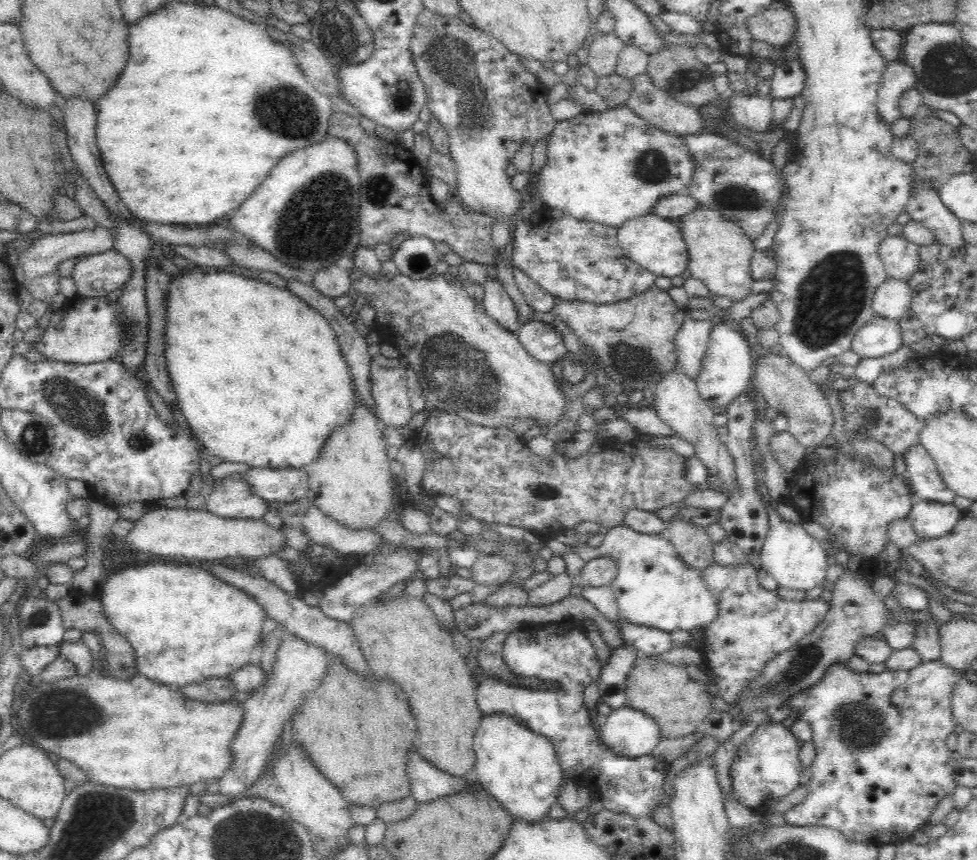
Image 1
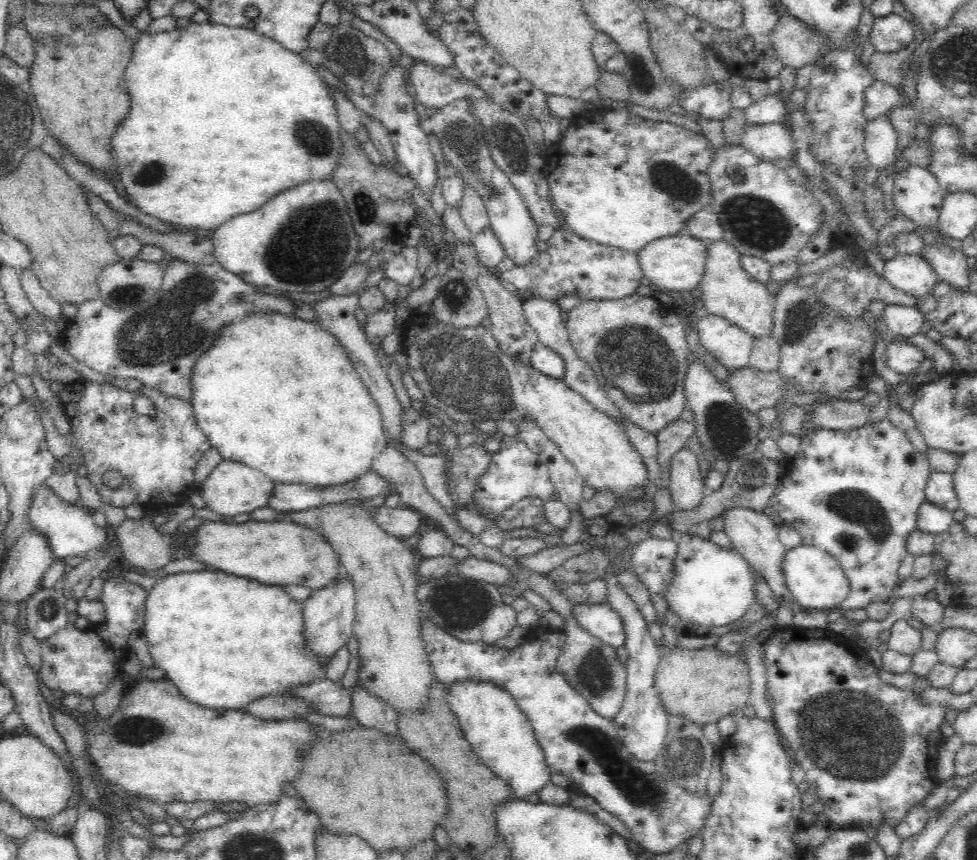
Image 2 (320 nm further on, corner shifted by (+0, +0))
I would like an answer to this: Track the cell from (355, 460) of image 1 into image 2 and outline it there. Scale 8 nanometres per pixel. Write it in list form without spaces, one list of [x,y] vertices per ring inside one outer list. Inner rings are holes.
[[[362,501],[331,504],[301,511],[290,512],[295,523],[319,532],[340,557],[341,566],[353,580],[355,588],[354,622],[352,634],[357,640],[359,688],[383,700],[397,714],[420,716],[430,706],[430,688],[434,686],[434,670],[428,658],[424,639],[421,637],[421,616],[416,599],[416,559],[417,554],[404,539],[388,534],[374,523],[370,517],[372,509],[361,508]]]

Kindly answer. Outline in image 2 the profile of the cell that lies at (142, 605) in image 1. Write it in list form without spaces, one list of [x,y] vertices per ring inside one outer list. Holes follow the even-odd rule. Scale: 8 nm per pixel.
[[[207,568],[204,571],[180,572],[161,578],[155,584],[154,588],[147,593],[145,604],[145,617],[142,634],[146,636],[149,652],[156,662],[157,666],[168,676],[169,681],[175,684],[188,698],[188,701],[196,702],[196,704],[208,708],[210,710],[240,710],[246,711],[246,706],[250,706],[252,702],[264,698],[264,696],[284,696],[289,694],[290,690],[298,688],[298,686],[310,686],[318,680],[325,678],[326,662],[321,660],[321,656],[316,656],[307,645],[303,637],[304,617],[302,601],[294,600],[283,586],[265,585],[257,580],[248,580],[248,578],[238,578],[232,574],[216,569]]]

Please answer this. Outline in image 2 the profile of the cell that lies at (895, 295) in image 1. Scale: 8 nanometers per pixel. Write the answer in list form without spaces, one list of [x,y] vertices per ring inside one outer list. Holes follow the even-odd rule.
[[[886,305],[883,310],[883,317],[888,331],[905,340],[921,333],[925,321],[919,309],[902,305]]]

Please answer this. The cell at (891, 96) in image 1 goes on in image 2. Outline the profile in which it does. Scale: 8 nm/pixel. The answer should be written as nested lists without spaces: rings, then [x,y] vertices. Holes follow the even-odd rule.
[[[884,115],[871,120],[865,126],[864,153],[868,167],[881,172],[895,162],[896,131]]]

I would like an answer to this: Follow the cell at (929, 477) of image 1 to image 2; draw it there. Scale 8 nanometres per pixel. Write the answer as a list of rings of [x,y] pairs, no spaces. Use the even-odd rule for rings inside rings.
[[[932,471],[925,486],[925,500],[952,512],[957,510],[960,504],[952,474]]]

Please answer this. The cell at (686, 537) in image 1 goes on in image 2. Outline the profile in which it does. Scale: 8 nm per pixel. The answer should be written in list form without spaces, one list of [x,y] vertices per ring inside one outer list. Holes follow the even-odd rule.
[[[682,447],[672,455],[669,471],[669,490],[677,509],[692,510],[705,497],[696,454]]]

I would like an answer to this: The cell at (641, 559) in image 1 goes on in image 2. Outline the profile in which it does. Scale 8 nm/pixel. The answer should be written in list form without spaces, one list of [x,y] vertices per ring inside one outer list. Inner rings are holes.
[[[694,531],[683,534],[677,544],[674,576],[665,592],[672,612],[700,626],[724,626],[744,616],[756,600],[754,571],[732,548],[724,548]]]

